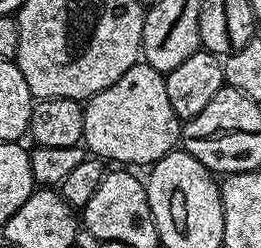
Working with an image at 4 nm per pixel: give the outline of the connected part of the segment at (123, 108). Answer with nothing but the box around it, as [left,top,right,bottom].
[83,61,183,168]

